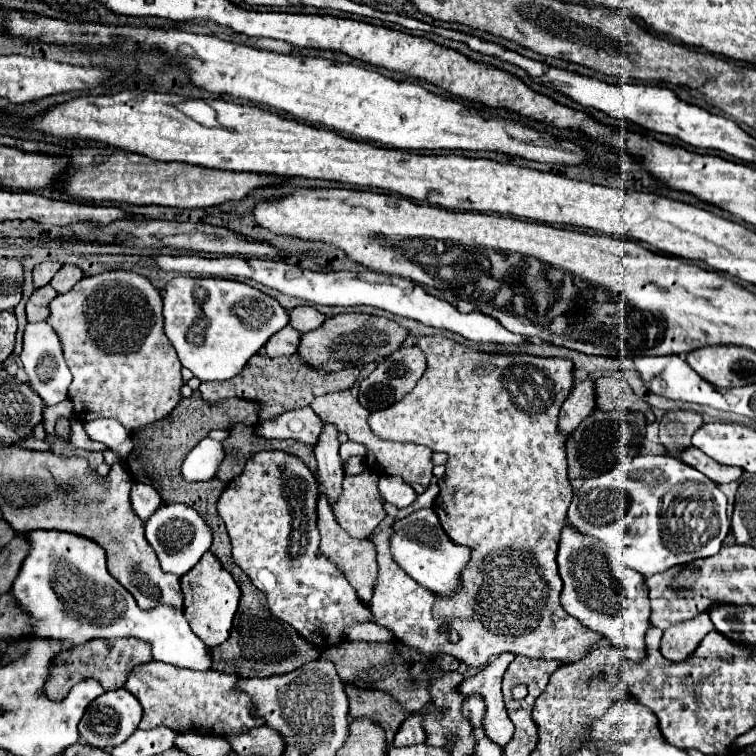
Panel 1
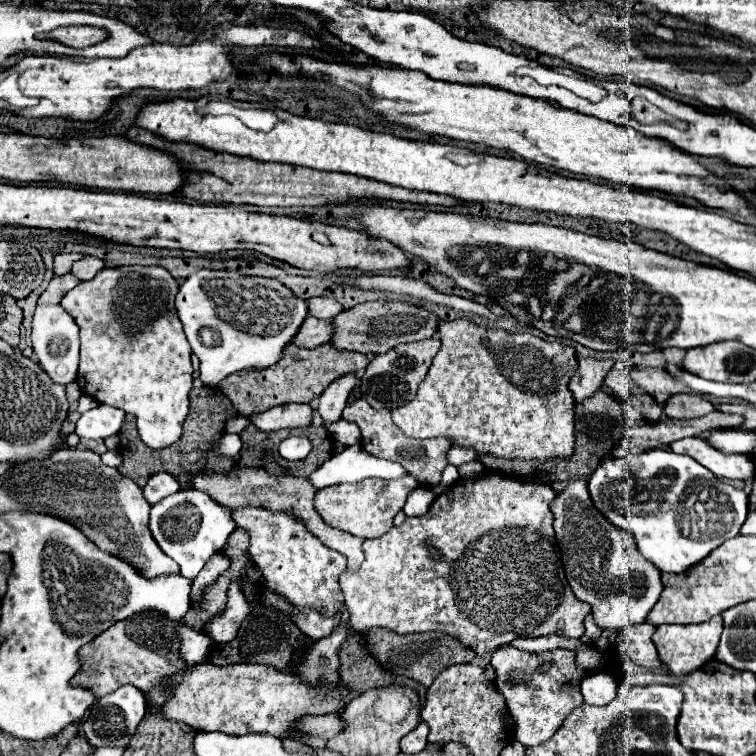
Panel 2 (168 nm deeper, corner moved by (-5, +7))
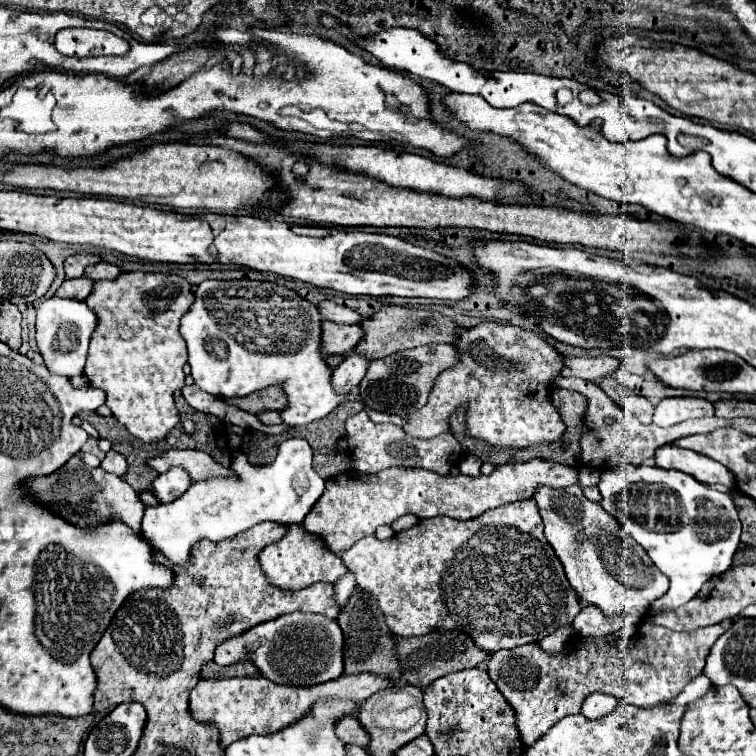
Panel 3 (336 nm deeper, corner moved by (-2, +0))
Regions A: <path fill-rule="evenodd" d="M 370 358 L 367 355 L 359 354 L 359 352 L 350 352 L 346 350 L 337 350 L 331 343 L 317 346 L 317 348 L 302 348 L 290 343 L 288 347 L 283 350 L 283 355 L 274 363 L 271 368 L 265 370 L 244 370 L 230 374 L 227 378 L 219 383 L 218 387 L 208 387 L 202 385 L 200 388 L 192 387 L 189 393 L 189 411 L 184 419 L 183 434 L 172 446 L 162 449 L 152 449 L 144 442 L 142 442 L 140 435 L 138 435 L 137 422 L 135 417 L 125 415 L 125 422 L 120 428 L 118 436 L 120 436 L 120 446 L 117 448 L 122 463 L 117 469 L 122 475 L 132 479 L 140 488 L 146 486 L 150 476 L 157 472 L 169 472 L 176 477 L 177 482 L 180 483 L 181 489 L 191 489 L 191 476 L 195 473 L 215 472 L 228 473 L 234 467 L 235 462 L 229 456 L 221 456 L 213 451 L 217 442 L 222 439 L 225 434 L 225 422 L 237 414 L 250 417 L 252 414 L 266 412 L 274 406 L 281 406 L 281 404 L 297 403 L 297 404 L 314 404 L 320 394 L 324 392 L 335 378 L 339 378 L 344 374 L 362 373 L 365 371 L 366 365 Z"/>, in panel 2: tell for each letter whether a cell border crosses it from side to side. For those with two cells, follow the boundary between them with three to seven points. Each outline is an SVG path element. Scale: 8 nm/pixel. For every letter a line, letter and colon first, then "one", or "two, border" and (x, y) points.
A: two, border (218, 387), (229, 400), (238, 413)

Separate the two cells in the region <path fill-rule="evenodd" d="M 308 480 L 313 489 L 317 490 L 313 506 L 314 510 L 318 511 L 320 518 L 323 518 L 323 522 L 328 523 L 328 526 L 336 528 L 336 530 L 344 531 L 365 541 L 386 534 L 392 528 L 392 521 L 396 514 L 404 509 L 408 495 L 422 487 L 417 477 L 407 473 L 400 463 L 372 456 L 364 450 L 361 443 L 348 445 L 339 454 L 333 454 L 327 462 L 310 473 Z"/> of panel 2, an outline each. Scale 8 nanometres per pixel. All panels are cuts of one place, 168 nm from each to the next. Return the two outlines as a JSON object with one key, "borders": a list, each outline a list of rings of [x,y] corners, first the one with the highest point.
{"borders":[[[[356,443],[346,446],[339,454],[333,454],[327,462],[310,473],[308,480],[313,489],[322,490],[369,477],[398,479],[406,473],[400,463],[376,458],[366,452],[361,443]]],[[[409,473],[398,479],[369,477],[317,490],[313,506],[328,526],[366,541],[386,534],[392,528],[396,514],[404,509],[408,495],[420,487],[421,482]]]]}

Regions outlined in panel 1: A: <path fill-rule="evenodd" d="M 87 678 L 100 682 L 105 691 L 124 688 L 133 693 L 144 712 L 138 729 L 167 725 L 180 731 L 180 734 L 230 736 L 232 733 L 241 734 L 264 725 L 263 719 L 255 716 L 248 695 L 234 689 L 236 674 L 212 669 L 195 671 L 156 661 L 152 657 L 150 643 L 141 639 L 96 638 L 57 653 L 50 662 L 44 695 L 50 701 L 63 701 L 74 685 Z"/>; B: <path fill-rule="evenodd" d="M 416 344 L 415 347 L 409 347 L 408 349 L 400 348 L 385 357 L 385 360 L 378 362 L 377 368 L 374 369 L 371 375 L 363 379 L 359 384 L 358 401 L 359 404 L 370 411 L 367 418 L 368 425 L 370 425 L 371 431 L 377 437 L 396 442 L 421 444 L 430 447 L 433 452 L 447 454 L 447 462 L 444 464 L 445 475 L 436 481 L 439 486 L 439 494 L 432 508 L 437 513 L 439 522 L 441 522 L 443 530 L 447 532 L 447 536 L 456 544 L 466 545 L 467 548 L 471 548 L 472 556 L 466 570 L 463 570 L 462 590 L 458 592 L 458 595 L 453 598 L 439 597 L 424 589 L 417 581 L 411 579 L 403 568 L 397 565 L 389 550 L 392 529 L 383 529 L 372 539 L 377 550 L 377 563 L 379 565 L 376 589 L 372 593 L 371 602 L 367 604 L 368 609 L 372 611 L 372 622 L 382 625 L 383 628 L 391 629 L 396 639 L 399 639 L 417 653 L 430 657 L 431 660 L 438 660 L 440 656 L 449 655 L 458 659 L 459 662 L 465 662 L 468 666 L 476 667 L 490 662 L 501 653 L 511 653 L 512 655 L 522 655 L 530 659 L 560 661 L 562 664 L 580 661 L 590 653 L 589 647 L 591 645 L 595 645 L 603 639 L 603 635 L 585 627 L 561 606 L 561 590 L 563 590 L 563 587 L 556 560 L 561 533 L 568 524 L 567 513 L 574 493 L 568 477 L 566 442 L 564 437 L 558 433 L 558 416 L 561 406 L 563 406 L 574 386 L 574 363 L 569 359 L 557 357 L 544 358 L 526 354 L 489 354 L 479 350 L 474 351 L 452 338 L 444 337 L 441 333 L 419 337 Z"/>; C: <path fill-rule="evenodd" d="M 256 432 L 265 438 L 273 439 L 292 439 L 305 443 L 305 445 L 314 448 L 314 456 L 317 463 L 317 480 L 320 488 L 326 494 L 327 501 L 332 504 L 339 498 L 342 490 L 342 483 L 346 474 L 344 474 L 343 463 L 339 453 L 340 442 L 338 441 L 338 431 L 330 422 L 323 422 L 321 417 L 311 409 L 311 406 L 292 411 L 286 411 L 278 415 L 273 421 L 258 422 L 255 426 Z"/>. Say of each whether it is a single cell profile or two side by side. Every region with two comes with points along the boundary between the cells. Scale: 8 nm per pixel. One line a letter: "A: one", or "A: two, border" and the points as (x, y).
A: two, border (153, 660), (137, 664), (126, 675), (123, 687)
B: two, border (415, 346), (425, 357), (426, 367), (414, 387), (389, 406), (370, 412)
C: two, border (324, 422), (322, 432), (314, 447)

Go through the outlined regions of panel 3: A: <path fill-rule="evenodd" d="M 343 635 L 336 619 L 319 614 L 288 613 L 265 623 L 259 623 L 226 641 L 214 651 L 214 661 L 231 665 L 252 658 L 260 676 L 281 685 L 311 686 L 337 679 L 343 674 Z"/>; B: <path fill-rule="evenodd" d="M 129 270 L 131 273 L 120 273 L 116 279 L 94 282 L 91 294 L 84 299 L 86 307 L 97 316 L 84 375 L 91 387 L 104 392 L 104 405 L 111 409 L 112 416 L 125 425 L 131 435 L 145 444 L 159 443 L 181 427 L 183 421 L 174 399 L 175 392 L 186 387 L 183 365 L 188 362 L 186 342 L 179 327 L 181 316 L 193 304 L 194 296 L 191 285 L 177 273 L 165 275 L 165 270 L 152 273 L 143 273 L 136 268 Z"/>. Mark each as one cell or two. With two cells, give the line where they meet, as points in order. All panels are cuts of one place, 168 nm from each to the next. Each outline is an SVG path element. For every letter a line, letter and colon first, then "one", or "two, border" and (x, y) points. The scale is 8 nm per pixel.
A: one
B: one

